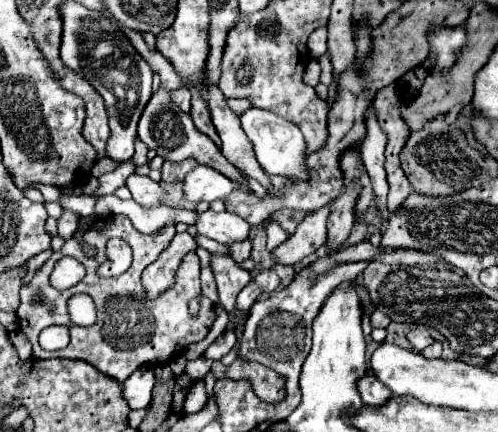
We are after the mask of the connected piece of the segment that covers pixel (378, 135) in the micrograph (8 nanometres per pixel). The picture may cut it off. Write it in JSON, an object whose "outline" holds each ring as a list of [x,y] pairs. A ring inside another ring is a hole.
{"outline":[[[373,101],[369,103],[367,111],[365,111],[365,127],[367,127],[367,133],[365,133],[365,139],[361,141],[361,147],[359,147],[359,153],[361,153],[361,159],[363,159],[363,165],[371,177],[371,183],[373,183],[373,191],[375,191],[375,199],[377,199],[377,209],[379,209],[379,215],[383,219],[389,217],[389,211],[385,207],[385,199],[387,199],[387,181],[385,181],[385,145],[387,145],[387,137],[383,133],[383,129],[379,127],[379,121],[375,117],[375,107],[373,107]]]}

